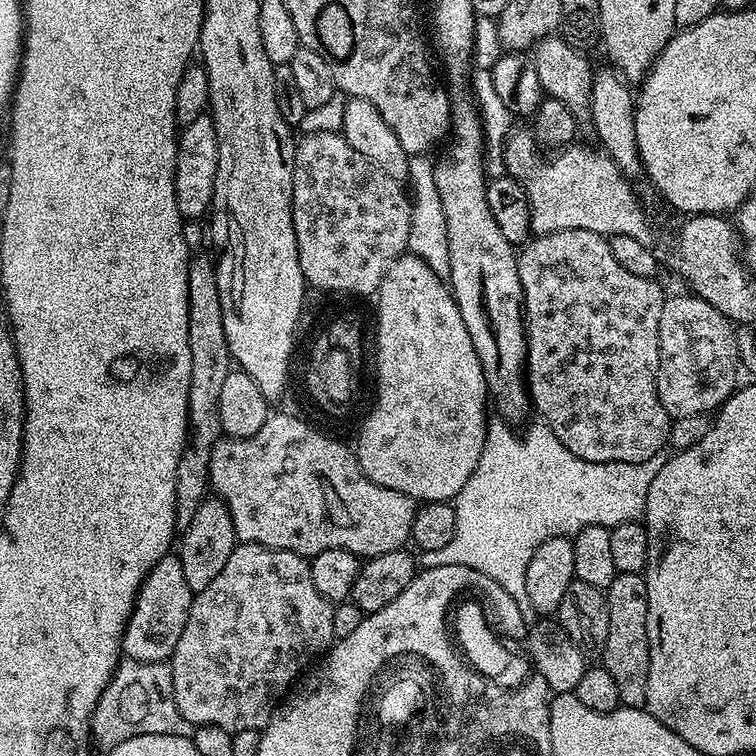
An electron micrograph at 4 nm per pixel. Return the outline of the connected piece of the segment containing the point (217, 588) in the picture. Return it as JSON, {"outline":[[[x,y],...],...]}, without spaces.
{"outline":[[[237,543],[214,582],[193,595],[186,630],[174,646],[170,663],[178,714],[193,726],[222,726],[230,733],[263,730],[301,673],[332,647],[333,607],[332,601],[322,598],[315,589],[305,557],[261,544]]]}

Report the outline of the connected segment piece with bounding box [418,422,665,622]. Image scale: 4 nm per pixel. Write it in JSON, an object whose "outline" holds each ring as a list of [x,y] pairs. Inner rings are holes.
{"outline":[[[508,422],[489,423],[482,454],[474,474],[457,494],[454,507],[454,538],[439,550],[420,552],[421,569],[438,566],[470,566],[498,582],[522,613],[526,622],[537,619],[526,594],[526,566],[534,550],[552,536],[571,537],[586,526],[617,528],[631,520],[639,521],[646,510],[650,482],[662,470],[663,455],[646,462],[586,462],[578,458],[543,422],[535,422],[519,436]]]}

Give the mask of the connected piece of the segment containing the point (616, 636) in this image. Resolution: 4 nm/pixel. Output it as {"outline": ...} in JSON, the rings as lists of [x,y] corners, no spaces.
{"outline":[[[617,572],[614,582],[606,589],[610,610],[610,634],[602,649],[602,667],[614,678],[618,698],[625,708],[644,708],[646,674],[650,674],[650,642],[646,634],[646,582],[639,572]]]}

